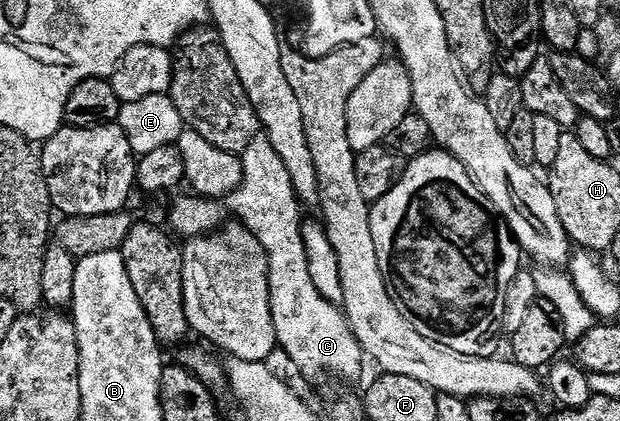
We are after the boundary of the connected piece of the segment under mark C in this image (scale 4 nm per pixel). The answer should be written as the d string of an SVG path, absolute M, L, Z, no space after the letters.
M261 132L254 140L250 140L250 148L244 150L242 161L244 163L242 184L233 194L228 195L226 206L231 213L232 210L236 213L233 215L249 230L256 233L258 240L268 253L268 263L272 269L268 273L268 278L272 281L272 315L276 325L277 343L290 353L302 370L302 374L309 380L324 378L327 374L340 378L336 380L358 377L364 370L364 362L366 363L364 349L360 347L360 341L354 336L352 326L348 323L348 317L345 316L343 309L331 303L330 300L324 299L310 280L306 246L302 238L305 219L300 218L302 199L290 180L290 172L286 172L286 164L282 164L282 156L278 156L278 152L274 150L274 144Z

